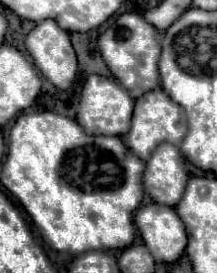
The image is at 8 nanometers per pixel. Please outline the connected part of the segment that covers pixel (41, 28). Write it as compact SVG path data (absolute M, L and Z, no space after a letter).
M53 19L37 23L25 39L25 47L37 69L57 87L67 89L77 73L77 59L69 33Z

